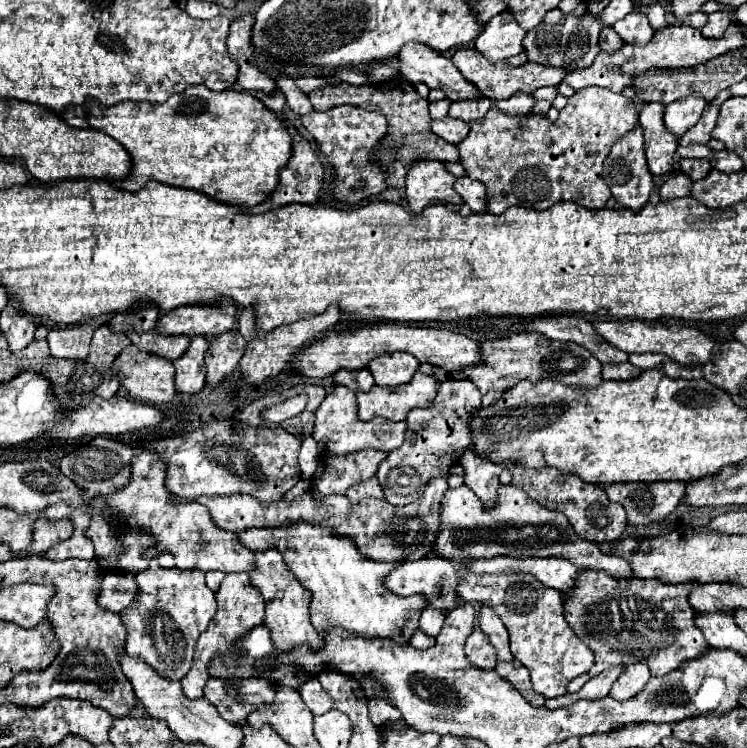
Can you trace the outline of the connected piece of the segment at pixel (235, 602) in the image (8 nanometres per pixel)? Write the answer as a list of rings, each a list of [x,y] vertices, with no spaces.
[[[245,572],[225,574],[225,580],[221,582],[221,588],[217,592],[217,606],[219,606],[217,614],[209,622],[203,636],[199,636],[199,640],[197,640],[193,666],[181,680],[183,694],[191,700],[203,696],[203,684],[209,680],[207,664],[211,664],[211,656],[215,656],[215,652],[219,652],[225,656],[227,664],[235,664],[239,660],[239,654],[231,648],[233,642],[239,640],[243,634],[247,634],[251,628],[259,626],[263,622],[263,614],[265,614],[265,600],[263,600],[263,596],[259,596],[259,592],[255,592],[255,588],[251,588]]]

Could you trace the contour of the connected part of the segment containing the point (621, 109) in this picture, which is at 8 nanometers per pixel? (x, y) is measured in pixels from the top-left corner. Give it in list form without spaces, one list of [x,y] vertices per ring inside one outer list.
[[[597,86],[577,90],[569,98],[567,106],[559,112],[557,122],[551,122],[547,116],[539,116],[539,114],[509,116],[493,104],[485,114],[485,118],[471,122],[471,130],[467,138],[457,144],[461,156],[459,162],[465,168],[469,178],[475,178],[485,184],[487,212],[491,214],[503,214],[509,206],[547,210],[557,202],[575,202],[589,210],[601,210],[611,198],[611,190],[601,178],[603,162],[609,156],[613,142],[619,136],[627,134],[637,124],[639,124],[637,108],[629,98]]]

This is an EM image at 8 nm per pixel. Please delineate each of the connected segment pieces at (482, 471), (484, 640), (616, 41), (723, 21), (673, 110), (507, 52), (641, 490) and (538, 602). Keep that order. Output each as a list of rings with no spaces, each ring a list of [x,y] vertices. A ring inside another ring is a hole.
[[[467,446],[463,456],[459,458],[461,466],[465,468],[465,484],[483,500],[483,504],[495,504],[495,492],[499,488],[499,474],[513,466],[513,462],[495,464],[489,458],[475,452],[475,446]]]
[[[479,628],[467,638],[465,656],[477,668],[493,670],[495,664],[497,664],[497,652],[495,652],[493,644],[489,642],[489,638]]]
[[[605,28],[603,30],[603,36],[601,36],[601,50],[605,52],[617,52],[625,42],[617,36],[617,32],[613,28]]]
[[[727,10],[713,12],[713,14],[709,14],[707,24],[701,28],[701,34],[705,38],[719,38],[719,36],[723,36],[723,32],[727,30],[729,24],[731,24],[731,16]]]
[[[689,94],[673,104],[665,106],[665,126],[675,136],[683,136],[693,124],[697,124],[707,100],[699,94]]]
[[[503,12],[485,24],[483,32],[475,40],[475,48],[491,62],[507,60],[523,52],[523,36],[525,30],[517,24],[513,14]]]
[[[631,482],[631,484],[605,484],[601,486],[611,502],[625,508],[627,520],[633,526],[661,522],[681,504],[683,482]]]
[[[467,572],[455,586],[457,594],[467,602],[489,604],[509,630],[513,656],[531,672],[533,690],[545,698],[563,696],[567,684],[585,674],[595,662],[593,652],[571,632],[563,618],[563,596],[543,586],[535,576],[523,572],[475,574]]]

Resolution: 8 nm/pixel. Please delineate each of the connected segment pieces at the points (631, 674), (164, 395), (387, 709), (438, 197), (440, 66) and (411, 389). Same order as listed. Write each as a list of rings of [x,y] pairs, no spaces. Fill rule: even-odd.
[[[629,664],[623,674],[617,678],[617,682],[613,684],[609,696],[615,700],[629,700],[631,696],[635,696],[635,692],[639,692],[643,688],[643,684],[647,684],[647,680],[651,678],[649,668],[643,664]]]
[[[125,350],[113,364],[115,374],[121,374],[121,384],[127,388],[129,398],[139,400],[139,402],[151,402],[155,406],[171,402],[175,396],[175,368],[171,360],[161,358],[161,356],[151,356],[149,352],[143,350]]]
[[[369,698],[369,718],[371,718],[371,722],[375,724],[375,726],[381,726],[383,722],[393,722],[393,720],[403,720],[401,718],[401,712],[395,708],[395,706],[391,706],[391,704],[387,704],[387,700],[379,700],[379,698]]]
[[[421,160],[415,162],[407,174],[407,200],[415,214],[431,204],[463,204],[461,196],[453,190],[455,176],[445,170],[441,162]]]
[[[403,44],[403,48],[397,54],[397,60],[403,78],[407,78],[413,84],[423,82],[431,90],[441,88],[451,102],[475,100],[477,96],[481,96],[481,92],[475,90],[475,86],[463,80],[463,76],[457,72],[457,68],[447,56],[431,50],[427,44]]]
[[[415,372],[411,382],[397,388],[373,386],[369,392],[357,392],[359,418],[371,420],[383,416],[387,420],[405,420],[409,410],[427,408],[437,394],[437,380],[433,376]]]

